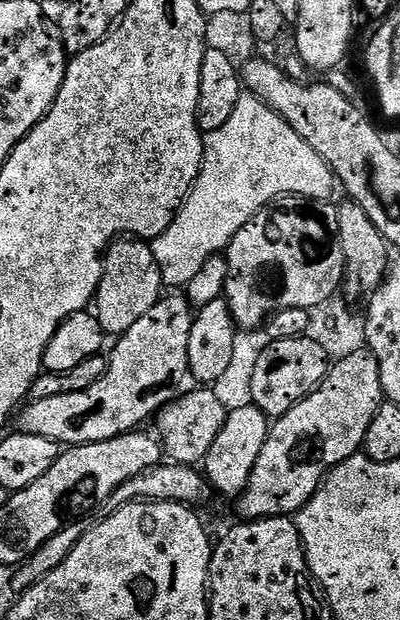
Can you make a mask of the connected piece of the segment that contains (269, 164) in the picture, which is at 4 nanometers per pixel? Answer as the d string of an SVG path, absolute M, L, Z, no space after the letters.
M245 95L237 103L233 116L225 127L206 134L203 142L203 166L199 168L199 177L191 189L186 201L175 214L173 223L159 237L150 242L153 255L159 264L164 286L179 285L186 287L189 279L205 267L205 263L216 255L222 254L232 239L263 210L279 197L298 195L309 197L313 201L325 201L332 195L331 188L336 188L337 178L331 168L259 97Z

